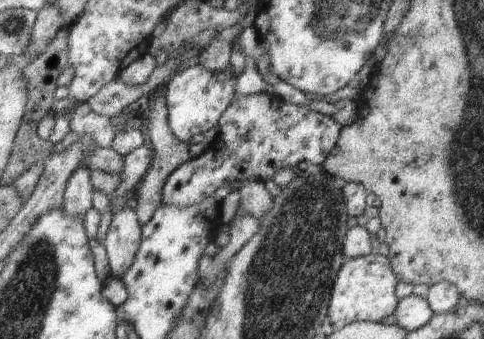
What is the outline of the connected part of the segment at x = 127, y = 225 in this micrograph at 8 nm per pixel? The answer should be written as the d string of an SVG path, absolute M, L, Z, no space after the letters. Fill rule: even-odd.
M125 208L112 215L104 239L104 247L110 261L111 274L121 280L136 261L141 248L143 225L136 209Z

